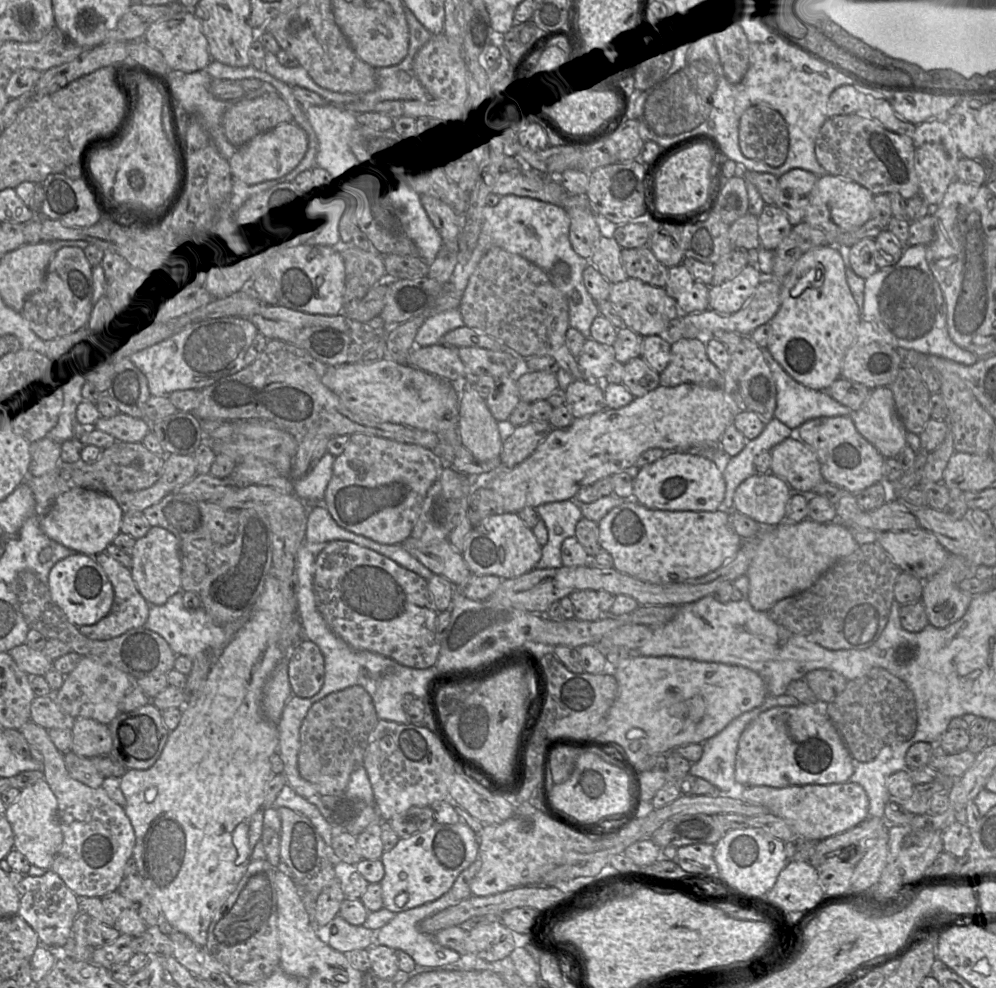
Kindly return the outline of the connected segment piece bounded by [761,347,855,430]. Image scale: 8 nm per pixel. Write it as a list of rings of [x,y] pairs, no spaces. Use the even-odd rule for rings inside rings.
[[[767,347],[761,348],[776,384],[775,418],[792,430],[796,430],[803,423],[814,418],[835,416],[850,416],[852,418],[855,411],[837,402],[826,391],[813,390],[795,381],[773,358]]]

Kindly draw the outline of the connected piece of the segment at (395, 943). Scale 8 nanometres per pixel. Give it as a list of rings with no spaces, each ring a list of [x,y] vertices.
[[[448,892],[440,898],[423,905],[397,913],[394,918],[377,932],[377,943],[393,950],[402,950],[412,957],[416,965],[441,966],[456,962],[461,956],[456,951],[441,946],[434,938],[434,934],[425,934],[417,929],[417,924],[426,917],[434,915],[452,905],[457,904],[449,897]]]

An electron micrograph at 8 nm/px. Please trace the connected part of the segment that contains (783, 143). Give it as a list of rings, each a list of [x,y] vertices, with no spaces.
[[[763,104],[749,107],[740,118],[739,146],[749,159],[771,167],[783,165],[788,155],[789,133],[782,115]]]

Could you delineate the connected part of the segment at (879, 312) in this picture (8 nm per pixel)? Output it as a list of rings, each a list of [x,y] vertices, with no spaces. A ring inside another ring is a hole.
[[[923,244],[906,246],[900,260],[896,264],[879,269],[865,280],[862,319],[870,322],[877,332],[896,348],[915,350],[964,365],[972,365],[977,362],[979,357],[955,344],[949,336],[945,302],[938,283],[927,263],[926,247],[927,245]]]

